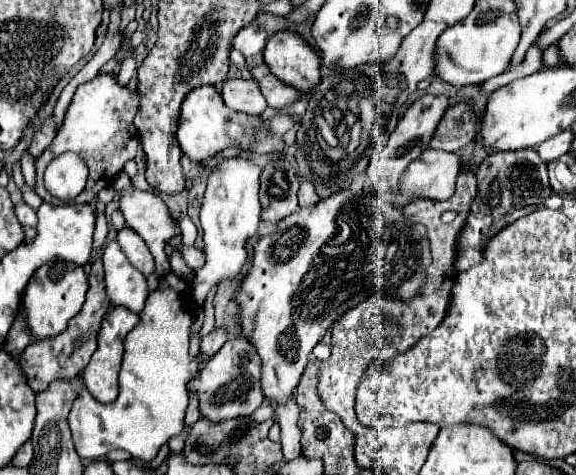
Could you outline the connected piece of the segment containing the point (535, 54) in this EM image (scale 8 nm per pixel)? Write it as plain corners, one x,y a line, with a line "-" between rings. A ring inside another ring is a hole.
533,44
533,48
529,48
529,52
527,52
527,56
525,56
525,62
523,62
523,64
519,64
519,66
515,66
515,68
505,70
503,74
499,74
499,76
491,78
489,82
483,82
481,92
483,92
483,94
491,94
491,92
495,92
495,90
497,90
497,88
501,88
501,86
511,84
511,82
513,82
513,80
517,80
517,78
523,78
523,76
535,74
535,72
541,68
541,64
543,64
541,60
543,60
543,52

